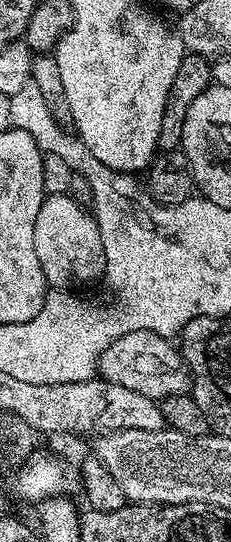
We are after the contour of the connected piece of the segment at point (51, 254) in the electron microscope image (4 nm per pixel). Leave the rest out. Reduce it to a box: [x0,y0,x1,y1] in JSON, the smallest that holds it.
[34,192,107,290]

